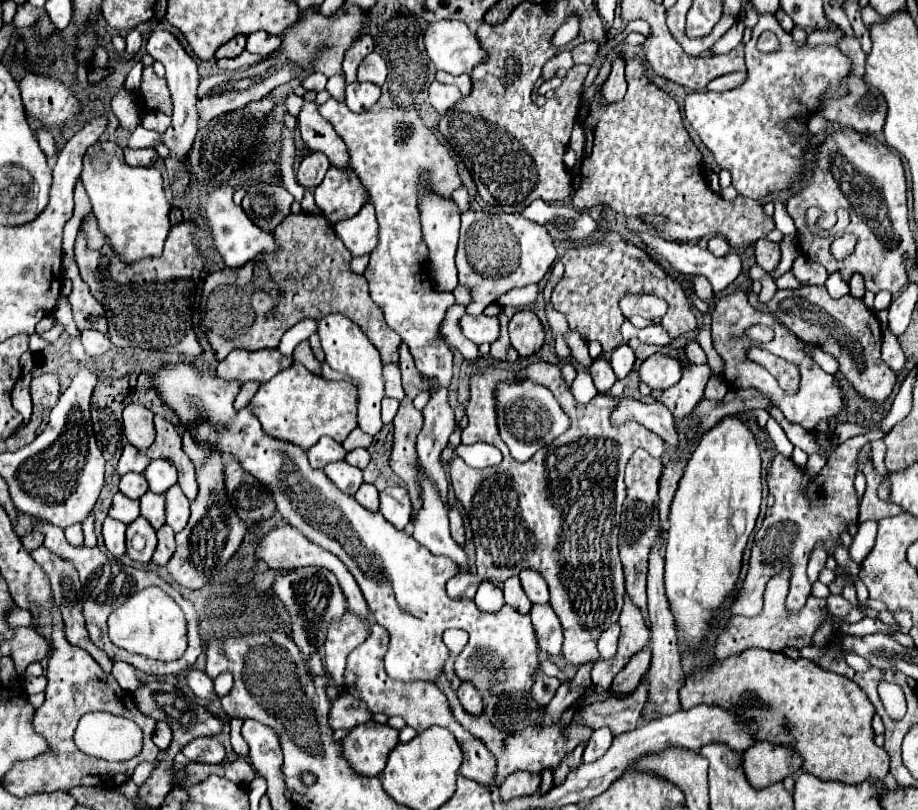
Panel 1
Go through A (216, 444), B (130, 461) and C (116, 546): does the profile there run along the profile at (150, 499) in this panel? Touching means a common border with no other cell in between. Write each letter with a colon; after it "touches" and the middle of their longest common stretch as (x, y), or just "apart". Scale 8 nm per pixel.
A: apart
B: apart
C: apart

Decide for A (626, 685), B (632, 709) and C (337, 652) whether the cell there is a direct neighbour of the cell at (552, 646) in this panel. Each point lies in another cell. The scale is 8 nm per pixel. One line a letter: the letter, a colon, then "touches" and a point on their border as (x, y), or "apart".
A: apart
B: apart
C: apart

